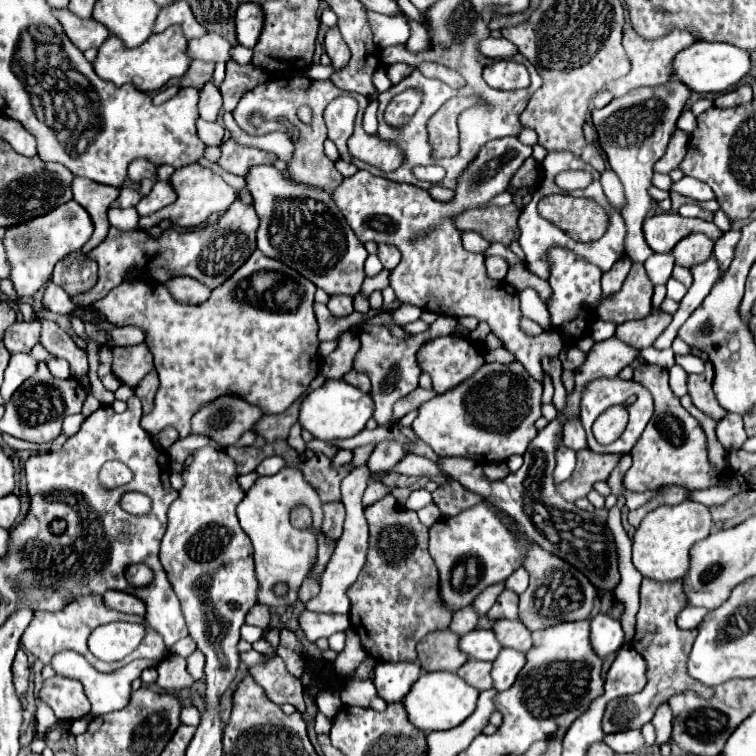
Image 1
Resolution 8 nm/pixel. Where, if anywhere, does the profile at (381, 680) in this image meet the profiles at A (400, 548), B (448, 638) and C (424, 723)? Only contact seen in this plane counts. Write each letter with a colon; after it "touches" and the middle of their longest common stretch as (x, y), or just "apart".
A: touches (396, 661)
B: touches (420, 666)
C: touches (412, 685)

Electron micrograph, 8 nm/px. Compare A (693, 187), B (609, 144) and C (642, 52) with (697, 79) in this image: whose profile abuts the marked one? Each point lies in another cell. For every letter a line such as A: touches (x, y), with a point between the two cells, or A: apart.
A: apart
B: touches (684, 84)
C: touches (677, 54)

